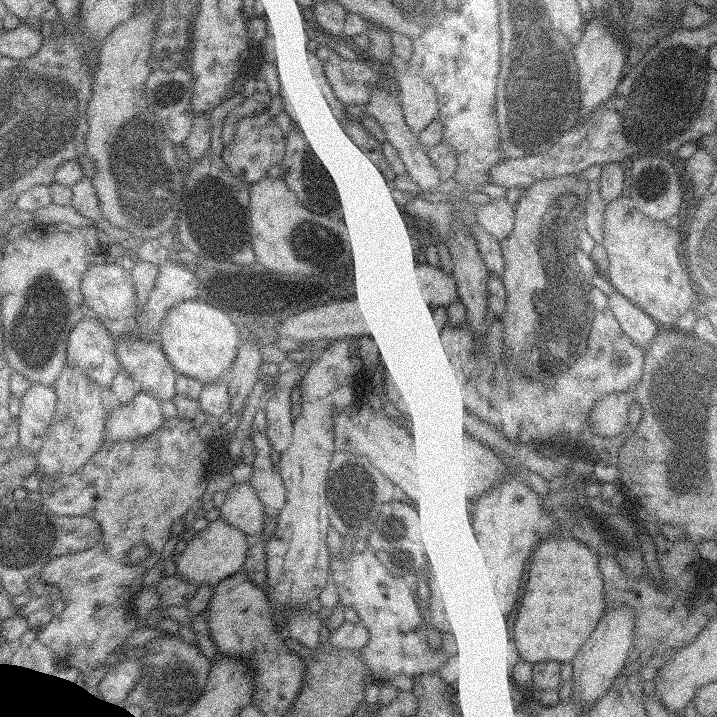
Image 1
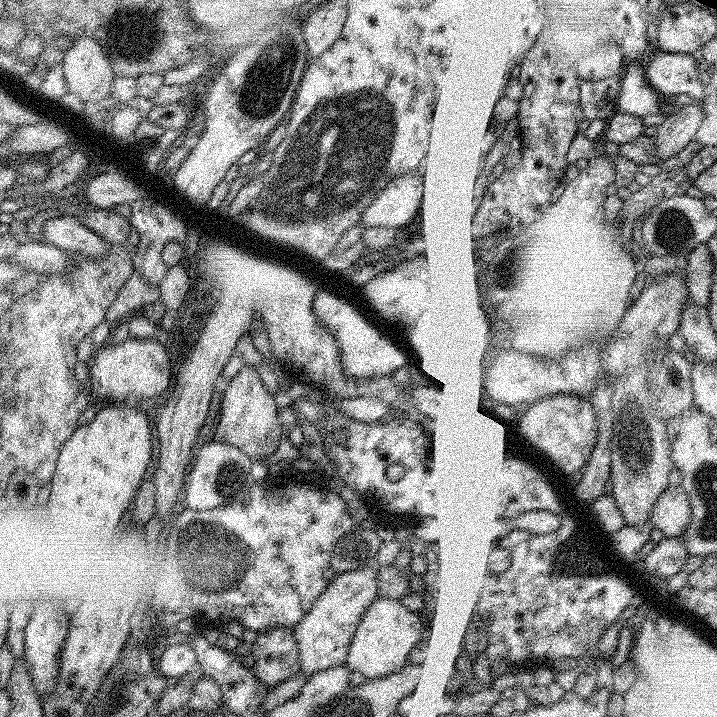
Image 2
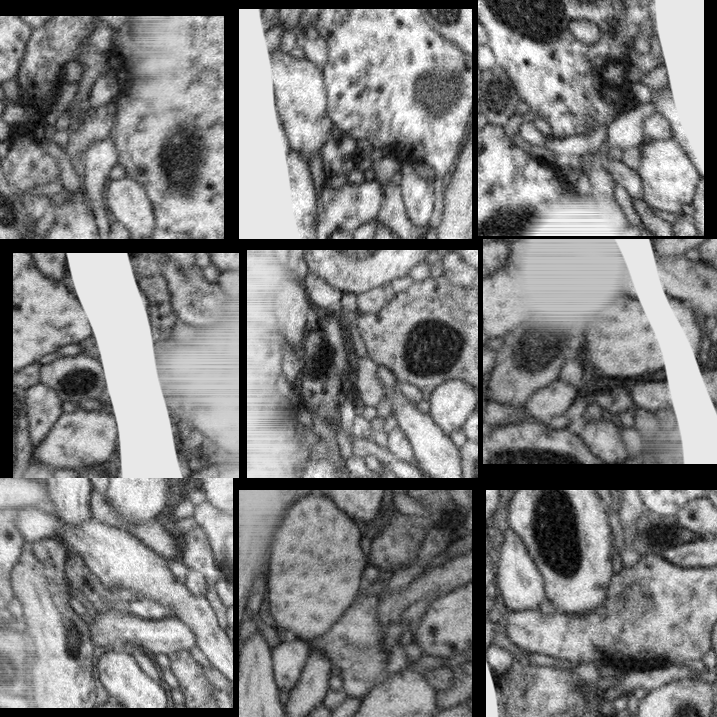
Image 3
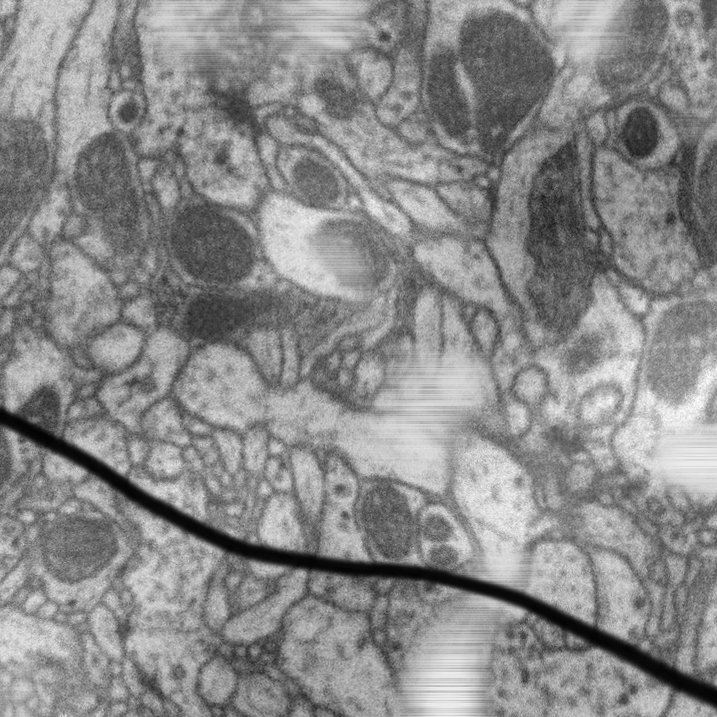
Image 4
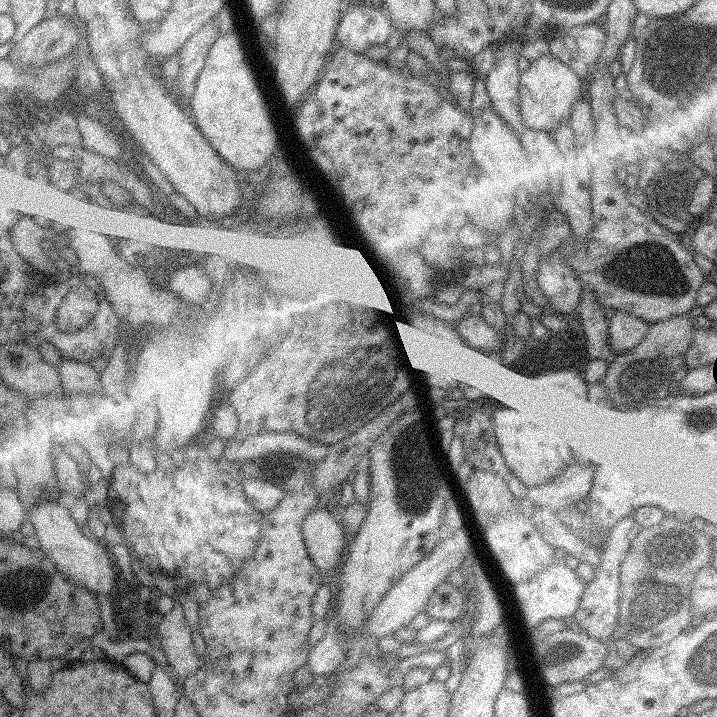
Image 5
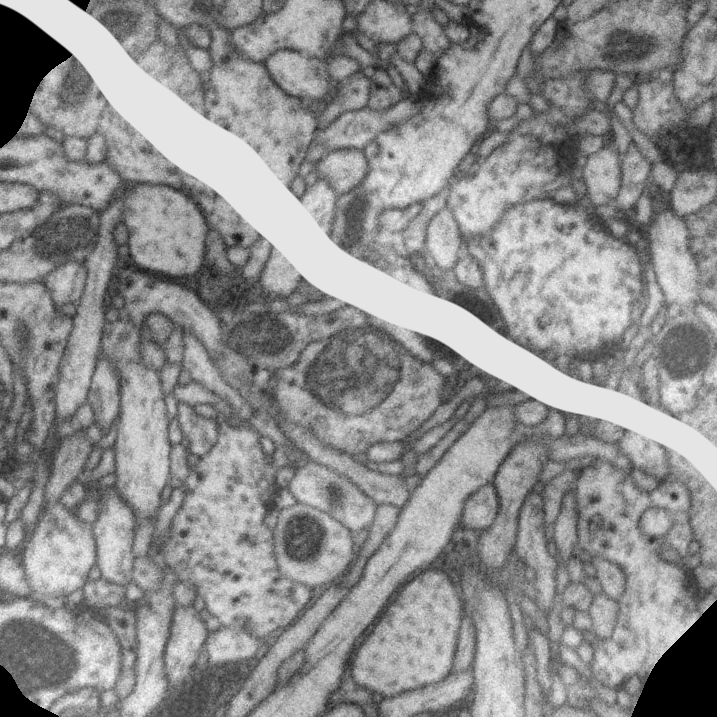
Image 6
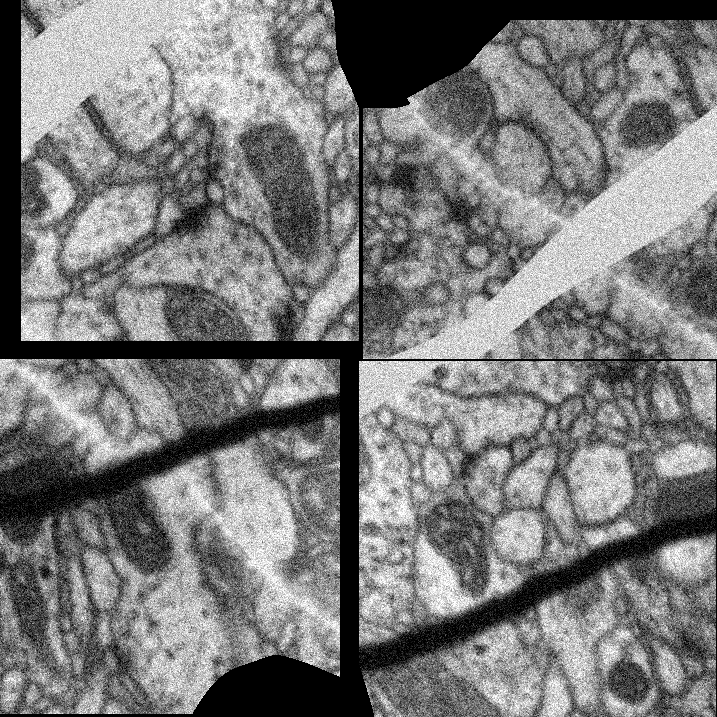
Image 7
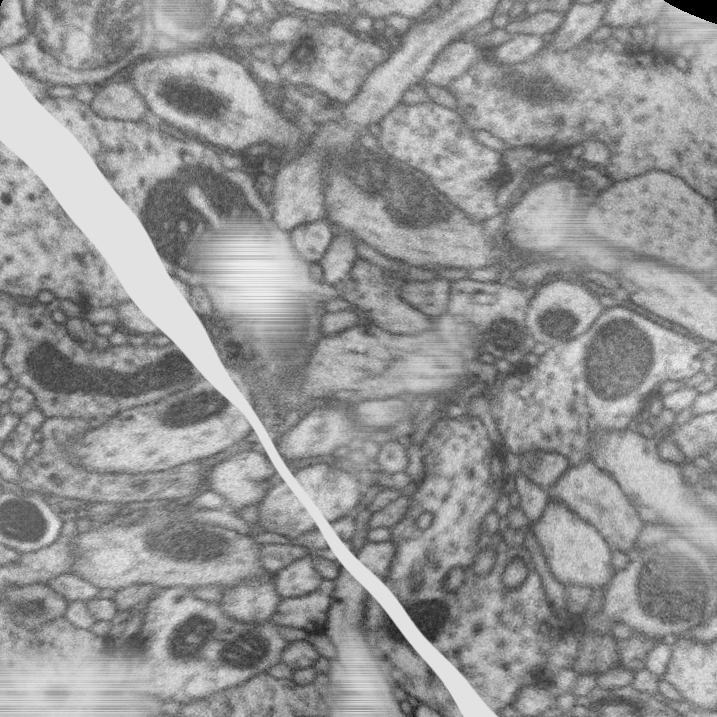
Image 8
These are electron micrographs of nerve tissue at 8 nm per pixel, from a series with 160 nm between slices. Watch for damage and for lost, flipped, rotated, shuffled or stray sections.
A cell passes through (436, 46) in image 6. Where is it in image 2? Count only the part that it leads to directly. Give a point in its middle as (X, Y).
(597, 101)

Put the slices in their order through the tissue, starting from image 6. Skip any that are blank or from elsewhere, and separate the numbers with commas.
6, 5, 3, 2, 8, 7, 1, 4

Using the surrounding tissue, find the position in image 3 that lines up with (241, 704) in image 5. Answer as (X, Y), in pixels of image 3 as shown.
(192, 54)

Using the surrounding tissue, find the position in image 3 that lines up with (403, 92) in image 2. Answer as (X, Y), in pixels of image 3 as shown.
(161, 93)

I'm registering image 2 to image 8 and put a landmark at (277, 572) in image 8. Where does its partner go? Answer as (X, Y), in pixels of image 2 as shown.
(612, 485)

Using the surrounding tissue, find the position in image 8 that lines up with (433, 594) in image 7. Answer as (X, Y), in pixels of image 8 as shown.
(181, 668)

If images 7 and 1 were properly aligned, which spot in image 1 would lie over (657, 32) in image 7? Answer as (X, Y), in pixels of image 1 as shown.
(403, 685)

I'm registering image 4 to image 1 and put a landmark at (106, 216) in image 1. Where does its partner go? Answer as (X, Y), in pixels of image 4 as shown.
(82, 278)

